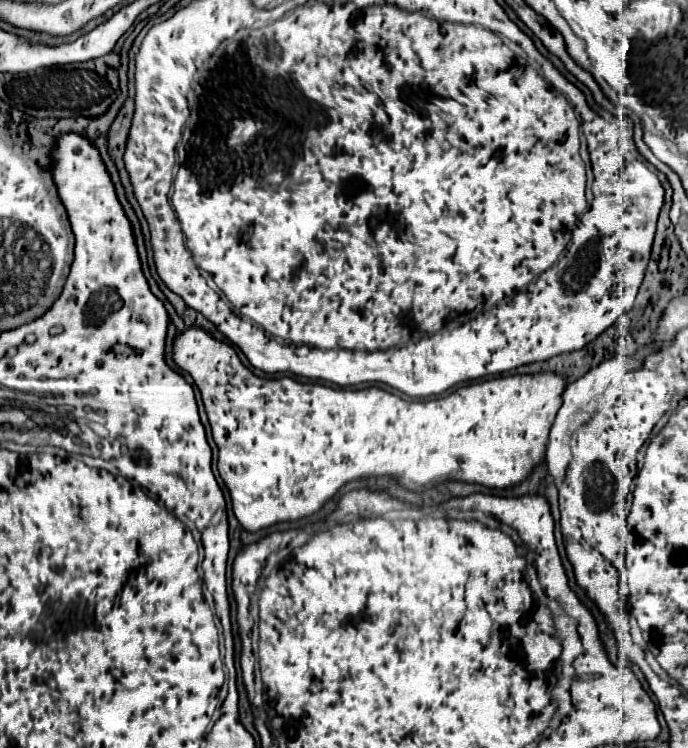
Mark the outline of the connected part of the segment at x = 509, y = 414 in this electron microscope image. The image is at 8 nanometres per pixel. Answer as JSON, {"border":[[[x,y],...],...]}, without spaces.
{"border":[[[190,328],[176,336],[174,360],[194,378],[202,394],[212,438],[218,446],[218,472],[230,492],[238,522],[250,532],[318,512],[322,504],[350,480],[386,474],[396,480],[406,468],[412,468],[416,460],[428,458],[432,452],[454,454],[460,462],[457,481],[476,482],[488,488],[514,486],[526,480],[528,472],[542,462],[548,432],[560,408],[560,394],[566,388],[564,378],[556,374],[516,374],[472,383],[446,398],[406,402],[380,388],[344,390],[296,382],[294,378],[258,378],[240,362],[232,346],[214,340],[200,328]]]}

